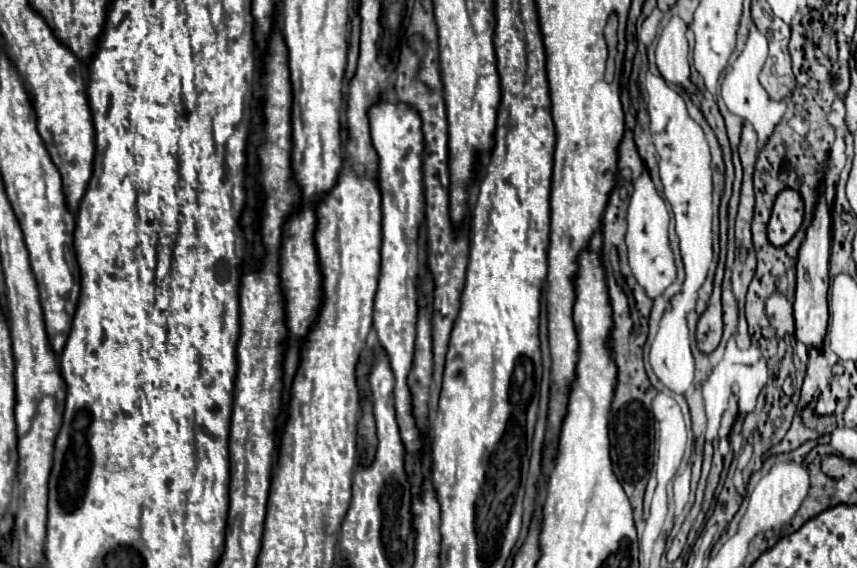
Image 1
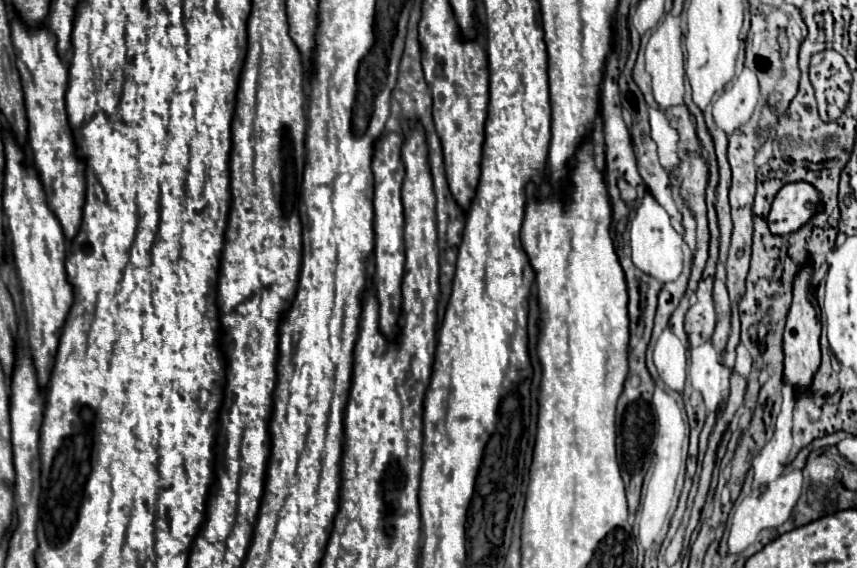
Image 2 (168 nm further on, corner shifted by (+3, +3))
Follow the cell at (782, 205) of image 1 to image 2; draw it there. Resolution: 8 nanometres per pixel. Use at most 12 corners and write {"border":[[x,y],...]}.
{"border":[[808,182],[780,188],[772,202],[772,234],[790,234],[820,210]]}

